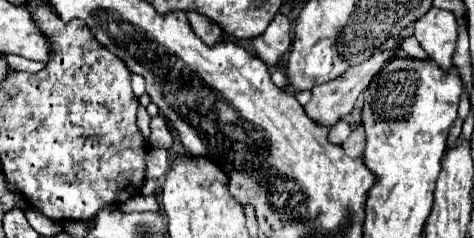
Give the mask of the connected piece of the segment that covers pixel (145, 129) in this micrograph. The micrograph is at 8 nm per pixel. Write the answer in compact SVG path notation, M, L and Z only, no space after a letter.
M139 105L139 109L137 109L137 125L139 125L141 133L145 135L145 139L149 137L149 121L151 121L151 117L147 115L145 107L143 107L143 105Z

